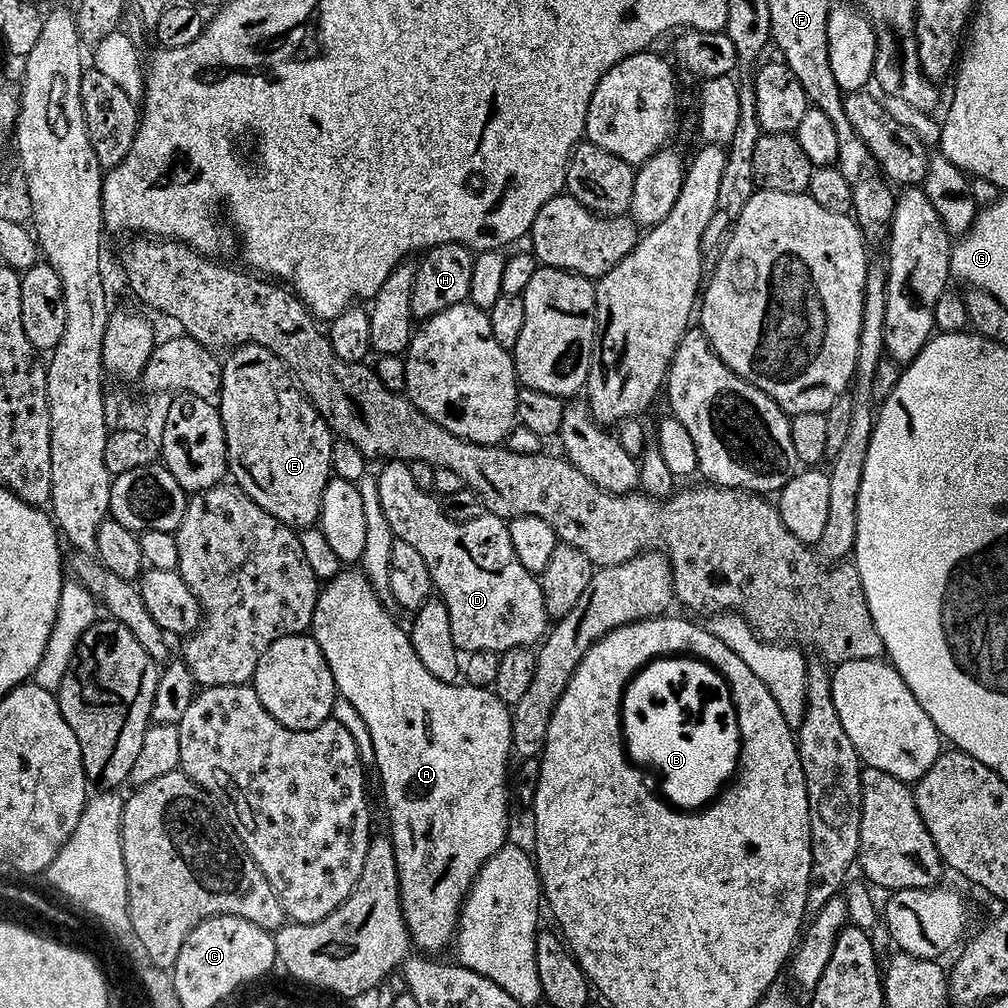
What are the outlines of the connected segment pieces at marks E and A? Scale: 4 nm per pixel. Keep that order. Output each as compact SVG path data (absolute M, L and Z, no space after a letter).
M245 344L233 352L236 353L223 365L223 388L218 395L218 409L228 446L236 444L234 436L238 434L234 434L232 424L240 422L240 456L234 448L228 448L228 460L240 460L240 476L235 483L255 504L262 506L262 510L289 528L317 527L323 492L334 476L331 460L334 433L273 352L257 344Z
M344 570L333 580L323 585L320 597L316 599L316 609L310 635L318 642L330 670L334 674L337 693L343 699L353 702L360 700L376 700L380 707L380 716L376 712L367 713L368 730L372 739L372 746L376 759L374 767L380 771L380 788L384 791L384 808L388 811L388 824L392 827L390 839L392 850L396 855L397 872L400 875L400 905L404 908L404 921L408 927L408 934L412 938L413 945L424 954L440 954L444 947L453 943L458 931L460 914L468 892L476 881L476 876L484 864L494 854L509 843L508 840L508 760L512 756L512 713L509 705L506 705L496 696L495 692L487 688L470 688L457 686L455 683L447 684L439 681L426 670L418 654L415 653L412 640L407 631L400 629L399 619L387 612L378 594L371 586L371 582L360 570Z

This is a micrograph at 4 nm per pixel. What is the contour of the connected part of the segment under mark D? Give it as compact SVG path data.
M388 462L381 468L378 481L382 510L395 539L420 549L431 583L449 608L453 640L459 651L503 654L512 648L539 645L550 631L544 591L540 580L516 553L509 525L491 514L464 523L452 520L440 513L441 501L428 488L420 488L407 463Z

